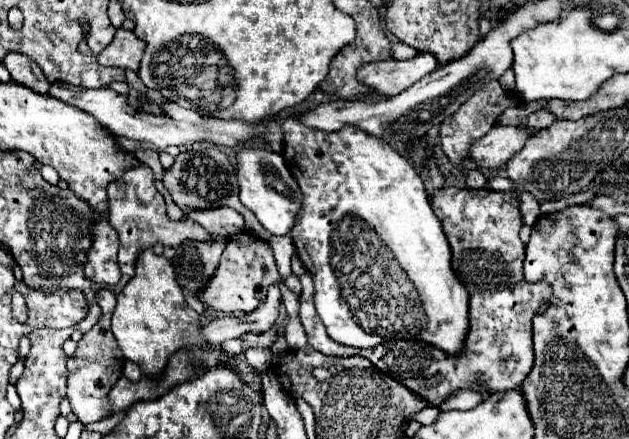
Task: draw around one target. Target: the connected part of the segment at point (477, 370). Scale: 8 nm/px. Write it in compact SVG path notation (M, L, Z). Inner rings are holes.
M443 187L433 191L431 205L449 239L453 271L457 279L465 279L467 289L471 289L469 333L463 347L465 351L459 355L449 355L425 341L387 341L371 349L337 345L337 341L327 335L325 325L313 305L311 273L301 275L303 291L299 297L299 319L305 327L307 341L313 349L325 355L367 357L379 371L393 375L407 389L425 397L429 405L443 403L453 391L465 389L473 381L485 383L491 393L515 389L533 369L535 355L531 341L531 319L541 309L541 305L551 299L553 293L547 281L525 283L523 279L525 245L519 239L519 229L523 227L519 199L509 191Z

